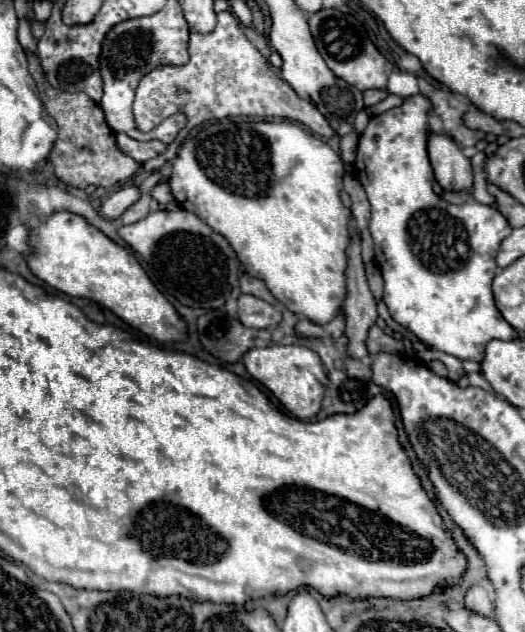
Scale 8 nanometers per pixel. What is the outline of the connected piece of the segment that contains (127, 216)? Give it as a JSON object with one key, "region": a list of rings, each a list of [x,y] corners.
{"region":[[[143,192],[141,198],[125,210],[125,214],[121,216],[121,222],[123,224],[133,224],[133,222],[145,218],[149,214],[149,202],[151,202],[151,194],[149,192]]]}

